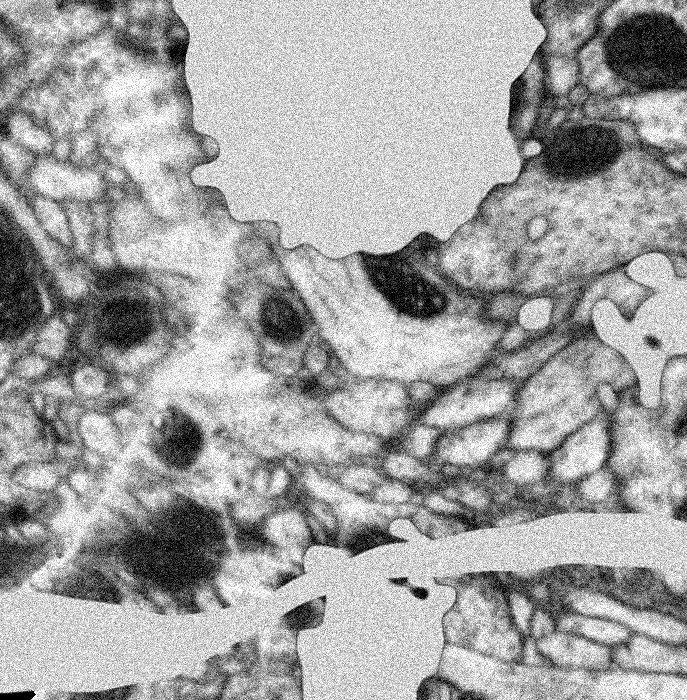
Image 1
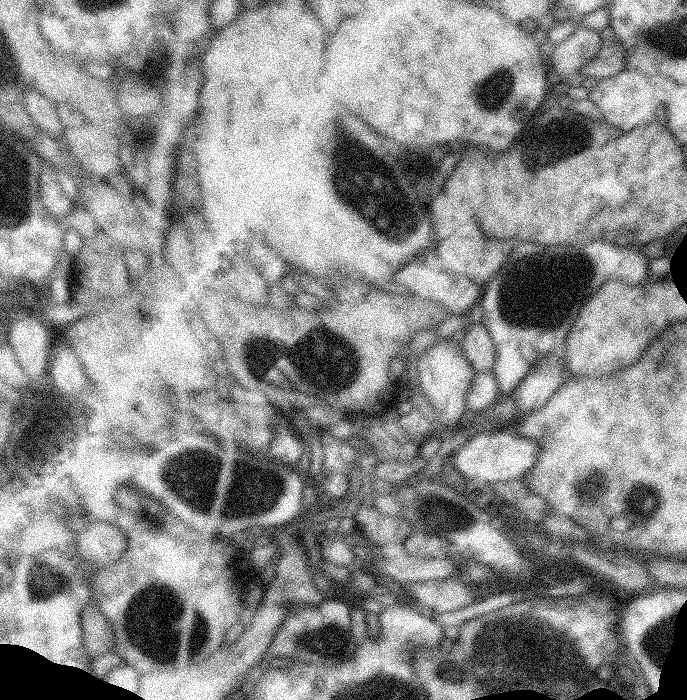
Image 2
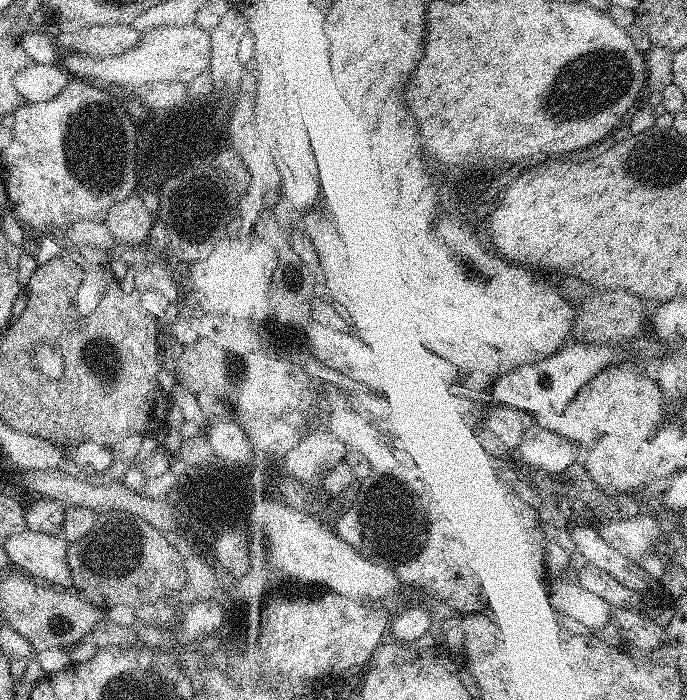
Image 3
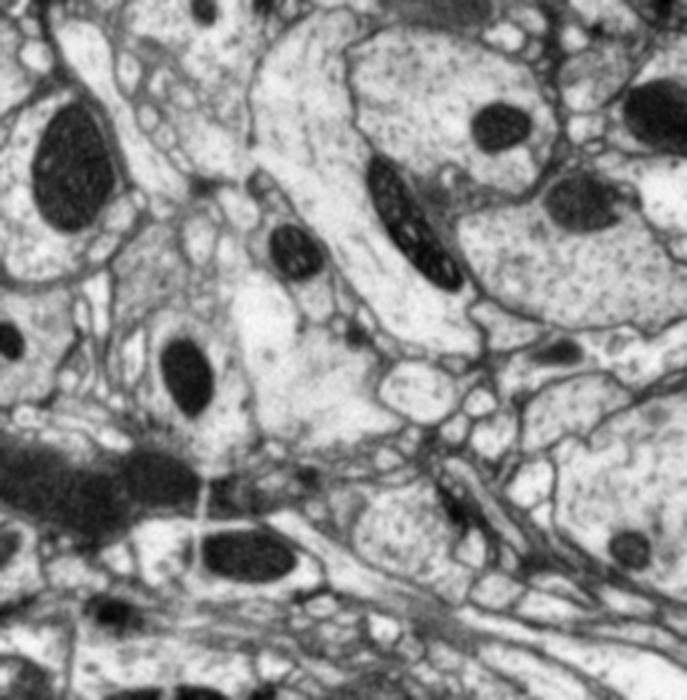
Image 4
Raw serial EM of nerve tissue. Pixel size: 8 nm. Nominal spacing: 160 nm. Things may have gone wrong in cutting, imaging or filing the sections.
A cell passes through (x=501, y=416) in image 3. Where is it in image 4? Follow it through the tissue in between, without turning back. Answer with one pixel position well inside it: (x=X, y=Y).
(x=455, y=432)

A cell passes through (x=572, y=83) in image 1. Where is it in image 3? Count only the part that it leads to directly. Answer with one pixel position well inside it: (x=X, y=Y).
(x=661, y=61)

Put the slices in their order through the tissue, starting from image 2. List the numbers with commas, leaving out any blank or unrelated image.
2, 4, 1, 3

